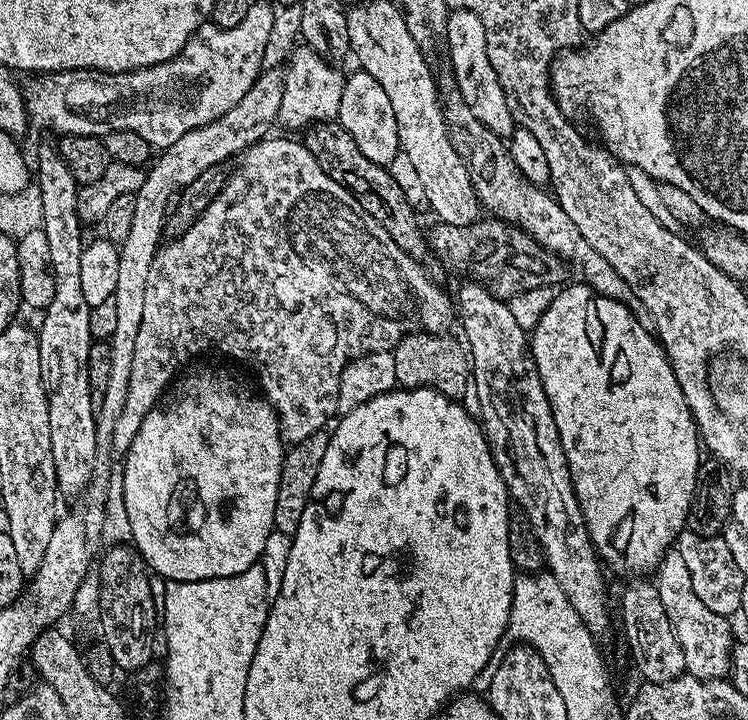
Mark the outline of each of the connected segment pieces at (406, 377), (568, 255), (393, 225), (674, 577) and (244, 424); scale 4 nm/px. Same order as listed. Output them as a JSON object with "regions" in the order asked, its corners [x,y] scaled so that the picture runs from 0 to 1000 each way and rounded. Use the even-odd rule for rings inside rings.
{"regions":[[[[551,461],[524,485],[531,535],[541,539],[579,539],[603,556],[619,557],[628,544],[628,496],[622,479],[604,464]]],[[[596,100],[594,106],[587,104],[583,114],[584,128],[588,133],[588,149],[592,153],[594,169],[598,185],[602,189],[603,203],[612,219],[623,231],[628,242],[628,253],[634,258],[636,272],[642,276],[642,288],[648,296],[659,294],[668,306],[675,306],[675,313],[683,314],[695,322],[709,325],[714,336],[719,336],[730,347],[735,347],[771,378],[774,388],[785,394],[799,408],[810,414],[821,414],[837,424],[844,433],[856,436],[861,433],[858,419],[837,397],[826,375],[778,331],[773,314],[762,308],[757,292],[743,279],[737,265],[729,264],[721,256],[711,256],[695,240],[687,219],[679,211],[675,196],[666,186],[660,186],[628,154],[623,147],[623,136],[618,136],[618,128],[612,124],[608,106]]],[[[452,169],[420,172],[405,185],[404,199],[409,208],[414,208],[414,214],[420,214],[420,225],[425,225],[425,231],[430,231],[430,236],[436,236],[436,242],[441,242],[447,253],[456,256],[481,282],[487,299],[511,314],[511,319],[516,319],[516,325],[527,331],[529,340],[549,361],[567,364],[571,356],[574,358],[575,343],[568,318],[561,318],[561,311],[556,307],[557,290],[551,289],[548,281],[543,281],[543,269],[537,269],[537,263],[532,260],[532,253],[527,253],[517,232],[505,225],[495,225],[495,219],[489,219],[484,208],[479,208],[473,192],[468,192],[463,179]]],[[[894,765],[874,800],[878,828],[912,900],[918,938],[939,944],[967,944],[979,932],[979,872],[975,857],[955,853],[928,825],[922,794],[906,765]]],[[[283,508],[255,511],[249,514],[253,515],[246,522],[243,519],[234,526],[229,538],[215,549],[209,563],[195,575],[195,581],[190,581],[190,592],[184,592],[184,603],[179,603],[179,614],[172,619],[163,639],[167,653],[168,710],[176,738],[175,754],[190,771],[197,788],[209,800],[210,797],[219,800],[221,807],[259,808],[281,803],[302,803],[313,797],[324,797],[324,792],[329,792],[336,783],[346,779],[356,758],[356,747],[361,747],[366,736],[366,697],[372,692],[372,669],[377,658],[377,642],[382,626],[382,613],[374,604],[374,582],[352,549],[341,543],[340,546],[325,544],[321,540],[320,525],[305,511]]]]}

